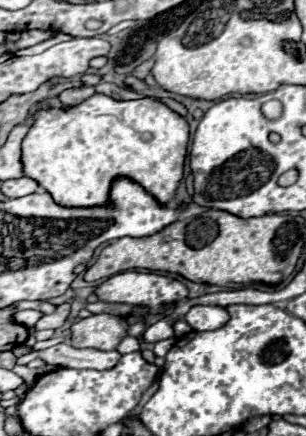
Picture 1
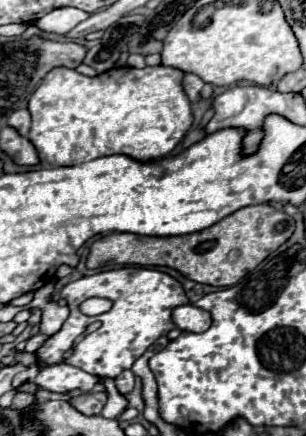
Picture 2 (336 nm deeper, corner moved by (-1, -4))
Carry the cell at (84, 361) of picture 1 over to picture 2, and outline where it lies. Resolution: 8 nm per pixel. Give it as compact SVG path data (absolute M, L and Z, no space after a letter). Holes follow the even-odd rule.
M125 370L115 378L115 386L117 386L119 394L123 394L123 396L133 390L133 382L135 382L135 376L133 376L131 370Z

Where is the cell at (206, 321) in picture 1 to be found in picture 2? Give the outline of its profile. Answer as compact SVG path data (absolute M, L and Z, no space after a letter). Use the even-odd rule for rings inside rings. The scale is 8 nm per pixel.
M193 304L177 306L171 316L175 326L185 332L205 332L211 326L211 314Z

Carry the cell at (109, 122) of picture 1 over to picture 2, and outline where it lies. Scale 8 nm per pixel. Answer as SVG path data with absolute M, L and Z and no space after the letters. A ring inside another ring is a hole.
M161 64L159 66L145 66L141 70L131 68L131 66L117 66L117 68L111 68L111 70L107 70L103 74L97 74L97 76L83 76L77 70L59 66L59 68L45 74L41 86L29 98L29 112L31 112L31 118L33 118L29 140L35 144L35 148L39 152L39 158L53 164L53 166L73 166L73 164L81 164L81 162L87 162L87 160L93 160L93 158L99 158L99 156L109 156L109 154L125 154L125 156L131 156L131 158L143 160L143 162L163 158L181 142L181 138L187 134L187 130L193 124L191 102L189 102L185 90L183 90L183 76L185 76L185 72L175 70L173 66L161 66Z

